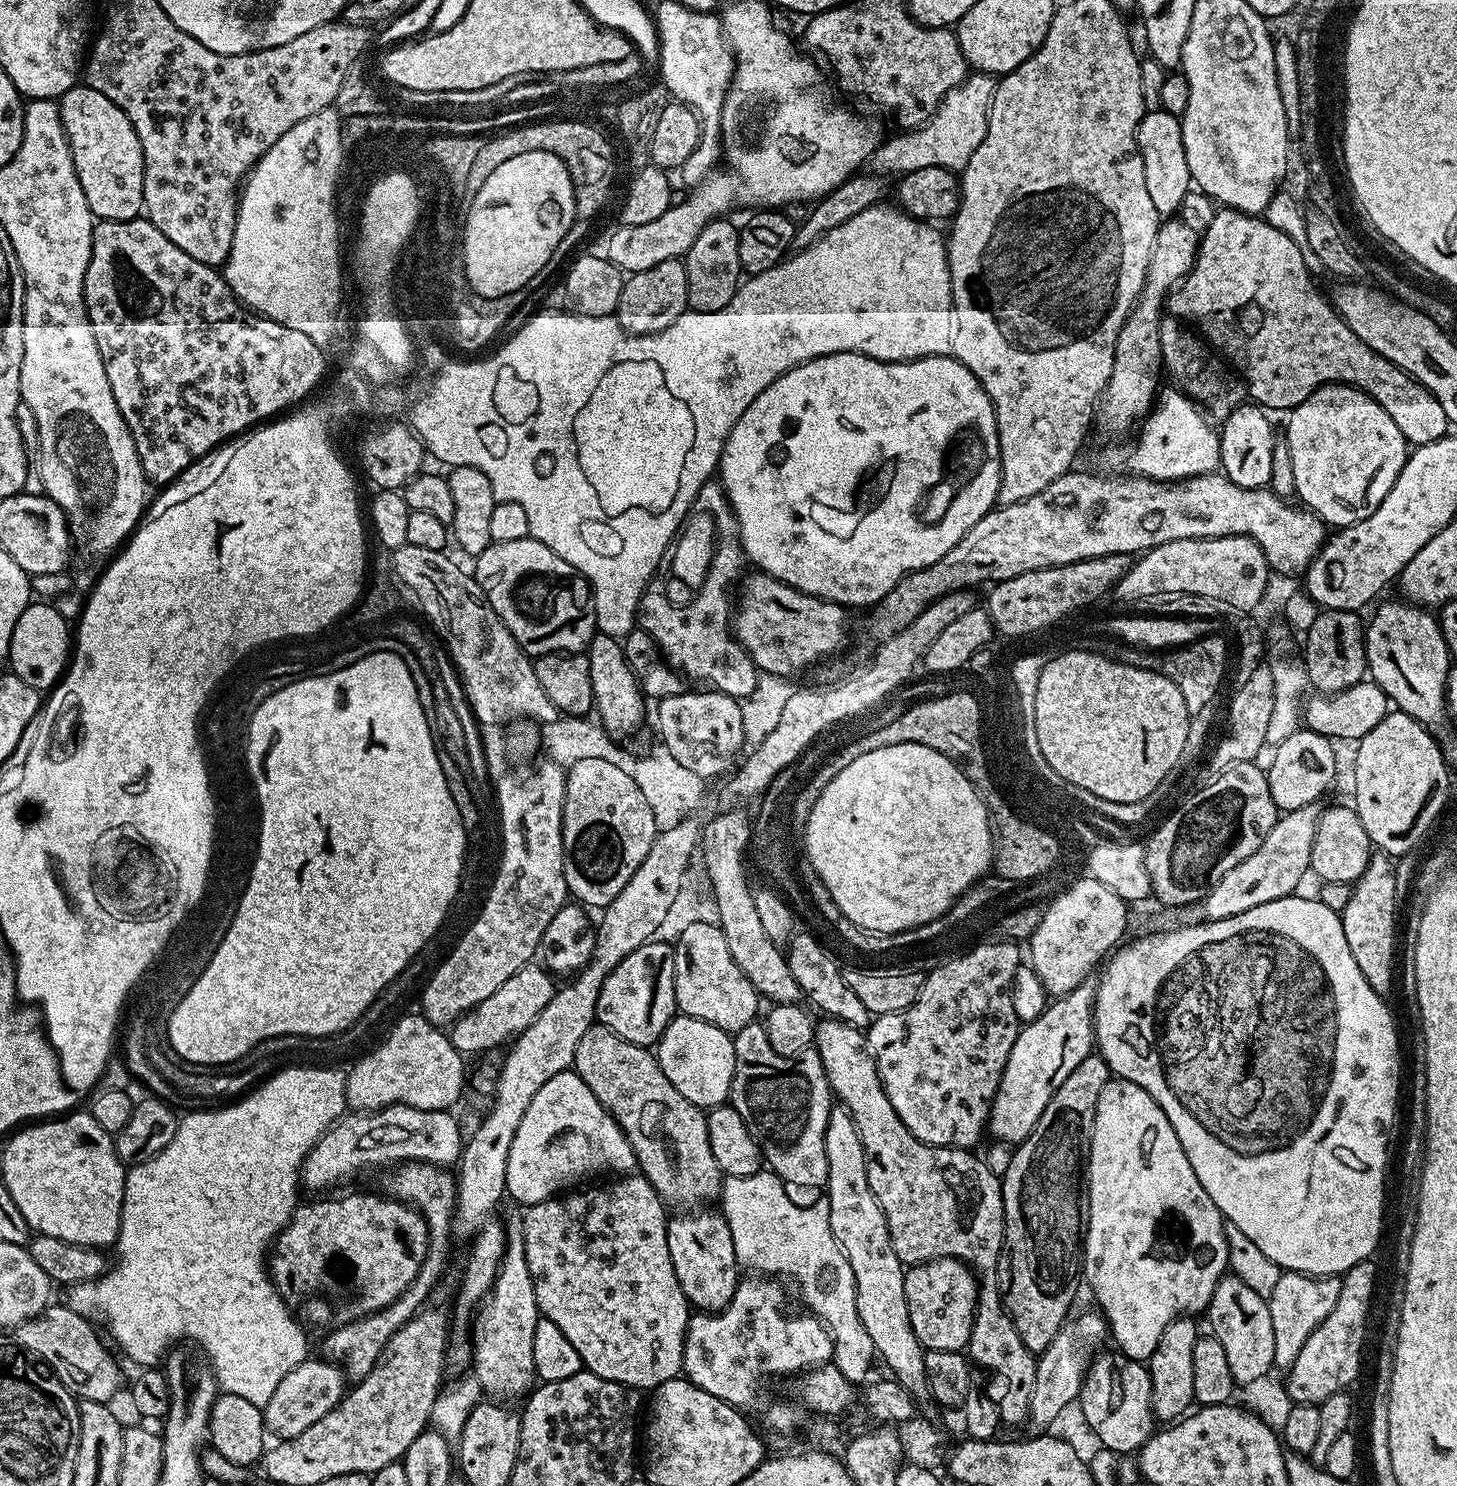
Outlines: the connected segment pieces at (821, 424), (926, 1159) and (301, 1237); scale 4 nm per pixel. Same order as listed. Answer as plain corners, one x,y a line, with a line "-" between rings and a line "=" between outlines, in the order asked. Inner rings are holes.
843,352
842,354
830,354
829,356
819,356
805,364
799,364
797,368
792,368
786,374
782,374
770,386
766,386
766,390
762,390
762,394
758,394
758,398
754,398
754,402
750,402
750,406
742,414
742,418
738,418
738,422
734,422
732,433
726,438
724,443
724,455
720,457
720,467
718,469
719,483
723,484
724,492
728,496
728,505
734,510
734,514
738,518
738,526
740,527
739,542
740,547
744,550
744,555
749,561
752,560
757,564
755,566
761,573
770,575
785,583
786,586
793,587
794,590
801,591
802,594
817,596
823,600
829,600
835,604
844,605
845,609
852,608
868,608
880,603
886,598
886,594
890,594
890,590
894,590
894,586
906,574
910,574
914,570
922,570
926,566
930,566
934,562
938,562
938,558
942,558
946,554
946,550
950,550
950,546
954,546
962,538
962,534
966,534
966,530
970,530
970,526
974,526
974,522
978,522
978,518
982,518
988,512
991,512
997,503
1000,495
1000,443
998,442
998,426
996,425
996,415
994,414
994,406
992,401
988,399
986,390
982,390
982,386
978,382
978,378
974,378
974,374
970,374
970,370
966,370
966,366
962,366
959,360
951,355
946,356
927,356
921,360
907,360
906,362
898,362
891,364
885,360
875,360
869,356
863,356
857,352
-
931,492
937,492
942,499
948,500
948,508
944,508
940,512
940,517
927,528
920,521
920,503
927,498
=
824,1018
817,1023
814,1044
816,1053
822,1058
822,1066
826,1070
833,1097
854,1118
854,1126
862,1138
868,1163
870,1190
874,1190
874,1198
878,1198
886,1214
886,1226
890,1226
890,1242
894,1246
894,1254
898,1254
898,1258
906,1266
927,1264
929,1260
942,1258
962,1260
982,1277
976,1293
976,1313
966,1355
977,1369
985,1368
1004,1379
1004,1393
998,1396
1001,1421
1005,1425
1025,1423
1028,1420
1030,1394
1034,1394
1037,1357
1030,1350
1026,1350
1022,1338
1018,1338
1018,1330
1004,1308
1001,1285
996,1285
996,1276
992,1273
996,1263
999,1260
1001,1263
1004,1250
1001,1177
995,1176
984,1165
983,1159
971,1151
963,1148
939,1148
914,1138
914,1134
906,1130
902,1118
898,1118
894,1106
890,1106
890,1098
886,1098
886,1090
882,1086
874,1058
868,1051
865,1033
861,1029
852,1028
840,1020
=
352,1192
349,1196
336,1196
333,1200
316,1200
313,1204
301,1203
297,1207
296,1213
290,1218
288,1225
276,1237
270,1249
270,1275
272,1282
276,1285
276,1293
284,1299
284,1305
289,1308
297,1320
305,1325
313,1324
316,1328
331,1330
346,1326
355,1320
361,1320
363,1316
370,1316
374,1312
382,1311
386,1306
393,1304
412,1285
414,1278
420,1272
421,1266
424,1265
424,1259
428,1256
428,1245
430,1243
428,1227
424,1217
415,1208
408,1207
400,1200
394,1200
383,1194
373,1192

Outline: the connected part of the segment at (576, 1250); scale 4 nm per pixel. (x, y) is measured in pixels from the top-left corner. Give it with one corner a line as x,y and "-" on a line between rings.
624,1174
613,1180
616,1180
613,1184
604,1184
601,1188
588,1188
585,1192
572,1190
567,1194
560,1194
553,1199
525,1207
522,1219
526,1266
530,1266
530,1278
534,1278
534,1294
538,1298
541,1317
554,1322
554,1326
558,1326
558,1330
566,1334
566,1339
573,1344
574,1350
578,1350
578,1358
582,1358
587,1371
593,1372
598,1378
625,1384
627,1388
655,1390
662,1382
670,1382
681,1375
684,1366
684,1335
688,1329
690,1305
686,1294
682,1294
682,1286
678,1286
678,1274
674,1274
674,1262
670,1262
668,1245
670,1216
669,1213
664,1213
666,1211
664,1201
654,1190
652,1183
642,1174

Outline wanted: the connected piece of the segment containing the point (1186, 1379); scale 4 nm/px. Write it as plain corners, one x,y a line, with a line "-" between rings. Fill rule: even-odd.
1181,1314
1177,1320
1170,1322
1170,1326
1162,1330
1158,1346
1154,1346
1154,1354
1146,1362
1152,1391
1152,1414
1157,1421
1164,1420
1160,1422
1181,1419
1194,1404
1194,1346
1198,1331
1192,1320
1195,1319

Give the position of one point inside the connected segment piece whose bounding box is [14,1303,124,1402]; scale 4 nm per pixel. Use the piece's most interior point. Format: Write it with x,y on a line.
65,1342

